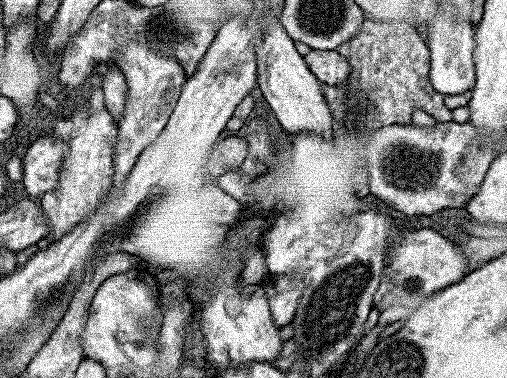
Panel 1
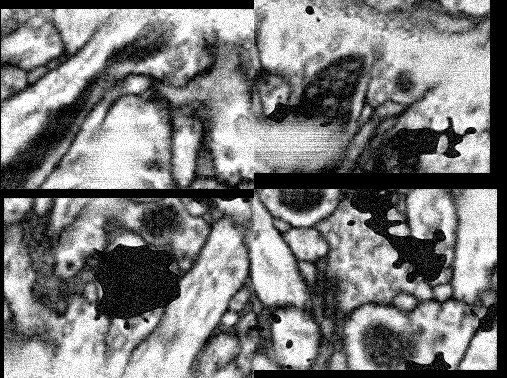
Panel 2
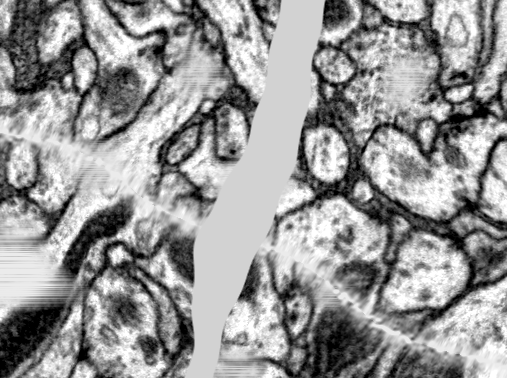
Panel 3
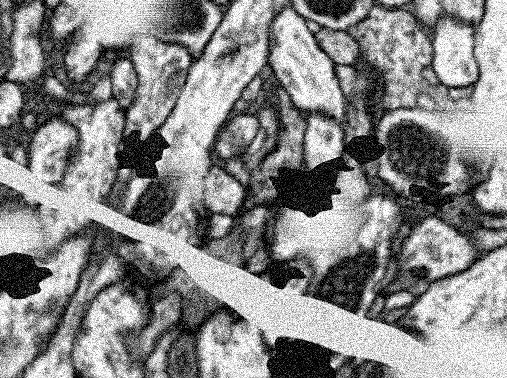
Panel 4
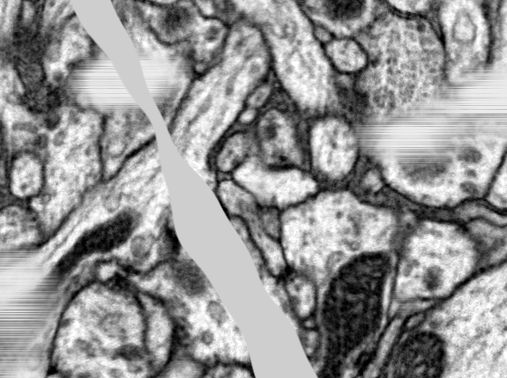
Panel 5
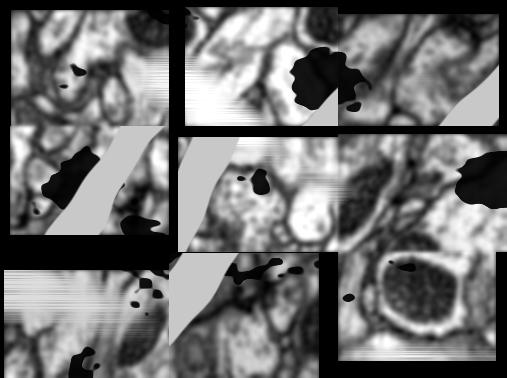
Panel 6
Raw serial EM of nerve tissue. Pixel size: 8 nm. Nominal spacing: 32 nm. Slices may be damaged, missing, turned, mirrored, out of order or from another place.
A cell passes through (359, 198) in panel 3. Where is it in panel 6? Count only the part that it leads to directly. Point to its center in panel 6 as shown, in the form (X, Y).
(369, 297)

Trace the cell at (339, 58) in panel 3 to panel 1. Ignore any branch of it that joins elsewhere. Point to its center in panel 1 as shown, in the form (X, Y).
(329, 68)

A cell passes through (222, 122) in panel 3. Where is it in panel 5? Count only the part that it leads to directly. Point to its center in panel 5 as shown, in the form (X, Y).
(279, 148)

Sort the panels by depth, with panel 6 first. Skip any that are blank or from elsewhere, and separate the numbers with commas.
6, 4, 1, 2, 5, 3

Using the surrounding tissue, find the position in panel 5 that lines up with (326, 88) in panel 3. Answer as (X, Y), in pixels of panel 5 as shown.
(337, 77)

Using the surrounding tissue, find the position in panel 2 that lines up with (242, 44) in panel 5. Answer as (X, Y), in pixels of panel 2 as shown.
(223, 245)

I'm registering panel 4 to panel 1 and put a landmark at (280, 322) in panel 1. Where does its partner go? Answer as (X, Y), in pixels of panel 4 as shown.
(270, 345)

